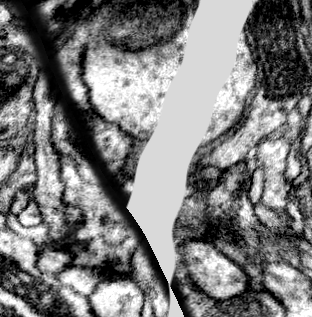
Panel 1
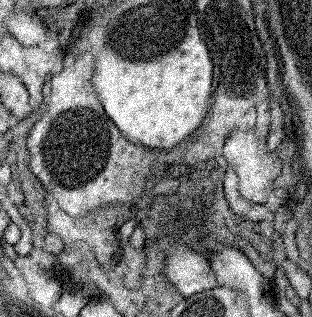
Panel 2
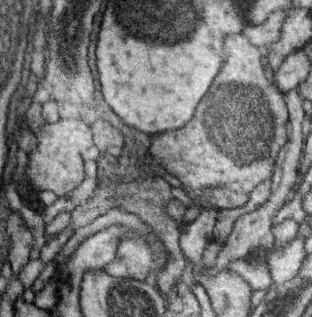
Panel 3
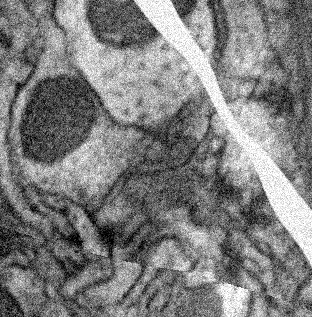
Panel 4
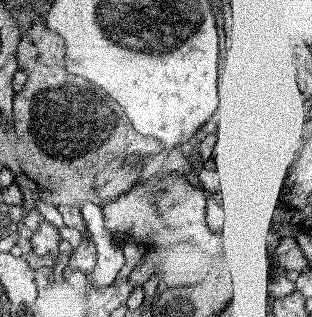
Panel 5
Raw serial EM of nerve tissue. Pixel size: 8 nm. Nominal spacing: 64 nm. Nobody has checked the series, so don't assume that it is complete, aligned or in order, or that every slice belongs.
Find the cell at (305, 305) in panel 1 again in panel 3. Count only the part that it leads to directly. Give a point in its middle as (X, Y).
(94, 253)

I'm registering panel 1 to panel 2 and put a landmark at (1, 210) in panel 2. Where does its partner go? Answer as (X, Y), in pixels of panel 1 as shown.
(9, 181)

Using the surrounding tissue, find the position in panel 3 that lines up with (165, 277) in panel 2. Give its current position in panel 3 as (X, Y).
(162, 260)

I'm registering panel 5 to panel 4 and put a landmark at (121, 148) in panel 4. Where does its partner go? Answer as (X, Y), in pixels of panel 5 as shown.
(141, 155)

